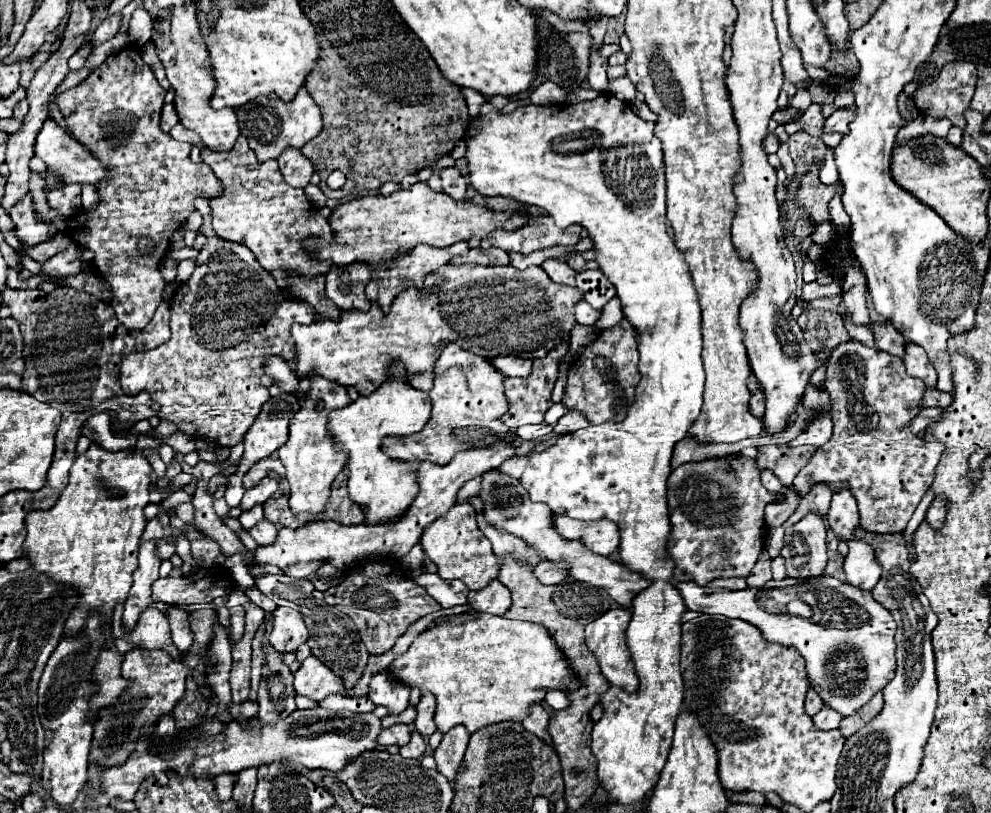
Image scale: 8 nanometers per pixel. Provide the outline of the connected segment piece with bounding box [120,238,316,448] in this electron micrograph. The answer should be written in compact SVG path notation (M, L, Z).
M222 238L206 240L196 258L194 274L188 282L176 288L170 310L172 338L156 350L134 352L122 360L122 390L126 394L146 390L152 400L162 406L160 418L176 424L180 432L192 438L210 438L222 448L234 448L238 442L242 442L262 404L270 398L268 388L260 384L264 358L278 354L288 362L294 360L290 324L310 324L314 322L316 312L306 300L286 300L274 276L270 276L270 272L258 264L256 256L244 244L234 244Z

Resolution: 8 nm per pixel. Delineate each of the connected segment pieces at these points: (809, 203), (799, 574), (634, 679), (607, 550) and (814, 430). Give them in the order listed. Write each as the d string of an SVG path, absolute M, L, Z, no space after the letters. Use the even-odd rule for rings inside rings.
M818 160L808 168L806 174L802 174L802 182L800 182L796 196L794 196L796 206L802 208L814 224L822 224L822 222L830 220L828 202L834 198L834 194L842 194L840 180L832 186L826 186L820 182L820 178L818 178L820 166L822 166L822 162Z
M810 512L800 522L788 526L782 556L786 560L788 576L802 580L820 576L828 562L824 518Z
M624 608L608 610L604 616L600 616L598 620L594 620L586 626L586 646L596 656L598 664L602 668L602 674L606 676L606 680L612 686L620 686L626 692L634 692L638 688L638 676L634 672L634 664L630 660L630 652L628 652L628 646L624 640L624 632L626 632L628 622L630 622L628 610L624 610Z
M556 516L554 526L564 538L580 540L594 554L600 554L600 556L610 556L620 544L618 526L614 526L610 520L580 522L580 520L572 520L566 516Z
M826 412L824 416L820 414L816 420L812 420L806 432L802 432L802 436L792 440L788 448L800 448L800 446L822 448L830 440L830 436L832 436L832 420L830 420L830 414Z

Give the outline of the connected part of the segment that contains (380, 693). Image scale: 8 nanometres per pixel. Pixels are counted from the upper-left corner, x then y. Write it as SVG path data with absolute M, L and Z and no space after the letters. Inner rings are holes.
M378 672L370 680L370 694L368 698L374 704L382 704L388 708L390 714L400 714L408 706L410 690L406 684L400 684L388 676L388 672Z

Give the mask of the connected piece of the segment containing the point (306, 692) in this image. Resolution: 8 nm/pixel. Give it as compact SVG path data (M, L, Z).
M308 656L296 670L294 692L316 702L331 694L350 694L346 692L344 680L326 668L316 656Z

